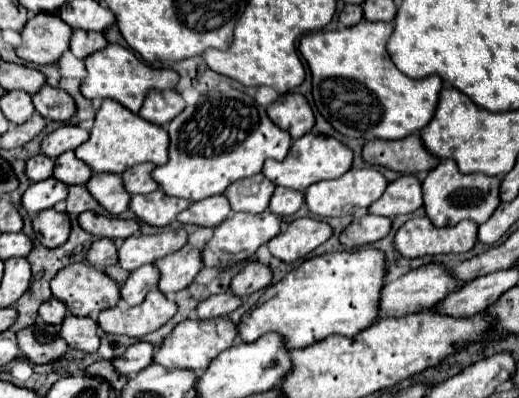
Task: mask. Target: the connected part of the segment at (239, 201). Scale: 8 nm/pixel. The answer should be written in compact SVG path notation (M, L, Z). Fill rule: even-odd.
M259 173L249 179L235 181L231 187L225 189L225 195L233 211L261 213L263 209L267 209L267 203L273 191L275 191L275 185L271 185L269 179L263 173Z

